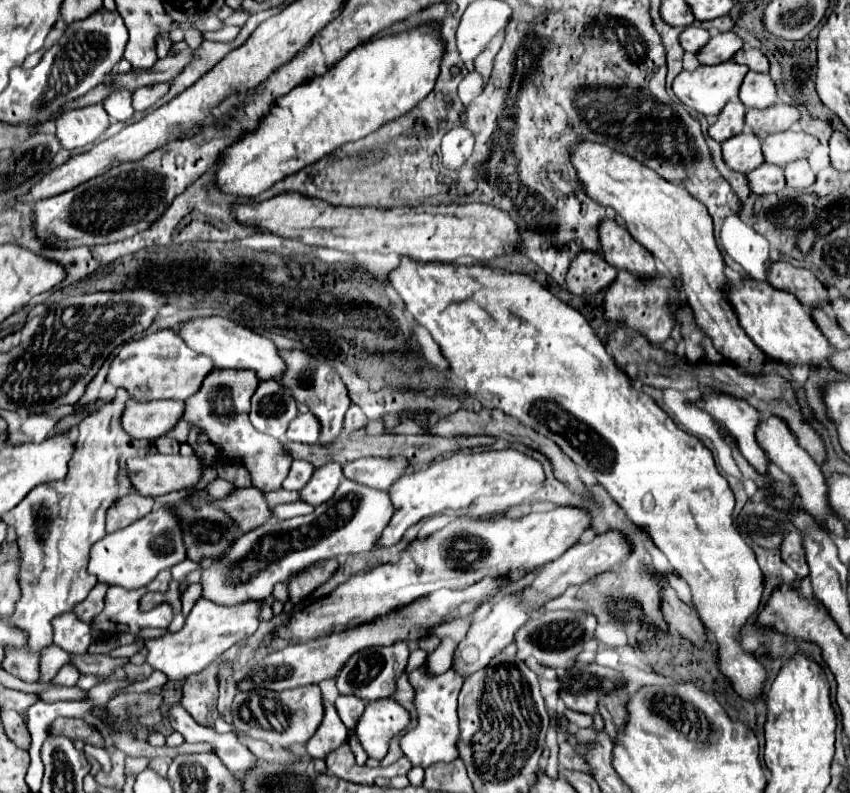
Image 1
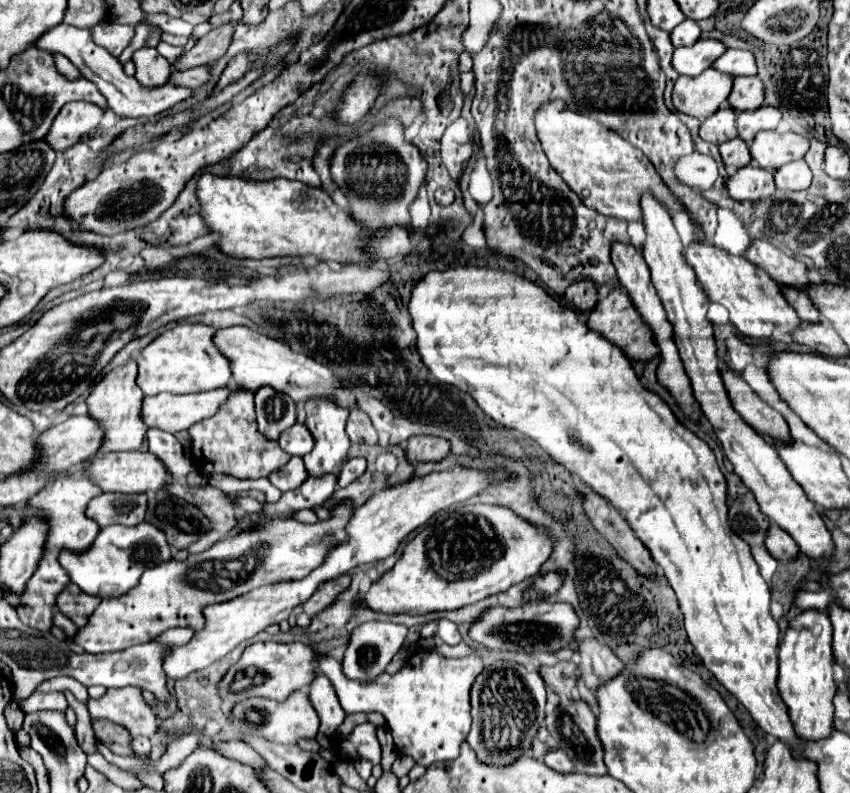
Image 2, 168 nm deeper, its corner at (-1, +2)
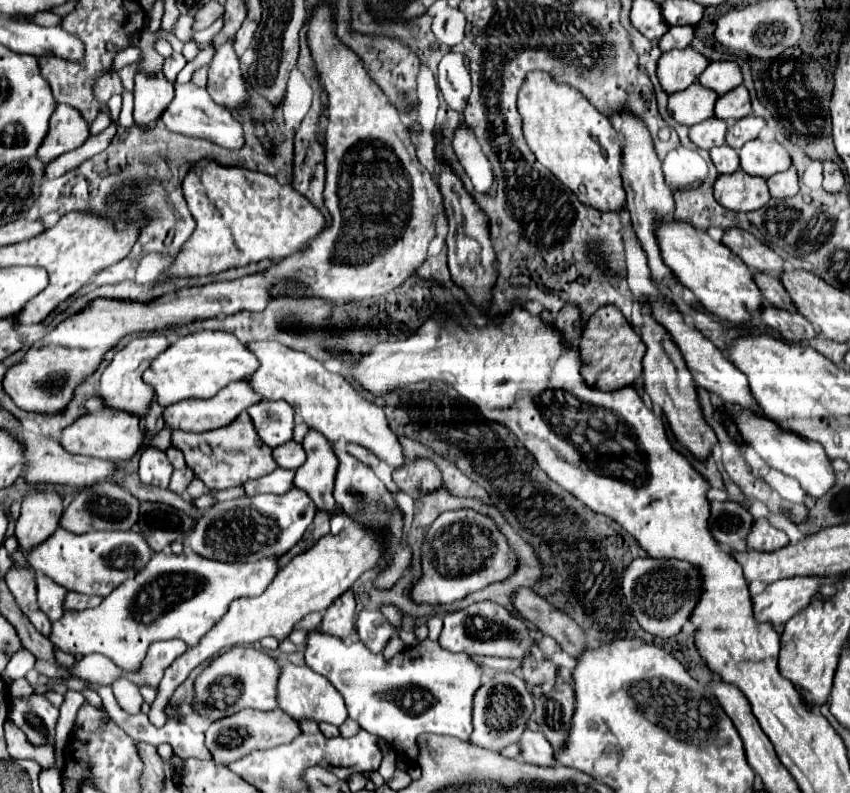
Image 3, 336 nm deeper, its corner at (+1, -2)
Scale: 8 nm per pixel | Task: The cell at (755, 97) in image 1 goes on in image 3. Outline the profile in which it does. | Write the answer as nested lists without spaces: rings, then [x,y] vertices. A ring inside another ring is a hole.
[[[736,86],[734,90],[722,94],[714,108],[714,114],[722,120],[738,120],[748,116],[750,112],[752,112],[752,104],[746,86]]]

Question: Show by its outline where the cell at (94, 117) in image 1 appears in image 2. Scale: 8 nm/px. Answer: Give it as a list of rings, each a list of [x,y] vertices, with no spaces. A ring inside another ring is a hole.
[[[68,102],[60,114],[54,118],[50,132],[46,134],[48,146],[52,150],[64,150],[74,146],[82,134],[94,130],[100,124],[102,110],[90,102]]]

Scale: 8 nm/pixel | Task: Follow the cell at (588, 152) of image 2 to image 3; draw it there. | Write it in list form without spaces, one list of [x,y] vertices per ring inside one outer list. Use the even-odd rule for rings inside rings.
[[[530,72],[520,94],[518,110],[524,120],[524,138],[536,160],[568,186],[576,198],[602,212],[620,212],[626,206],[622,184],[620,134],[610,120],[594,110],[572,86],[556,84],[546,72]]]

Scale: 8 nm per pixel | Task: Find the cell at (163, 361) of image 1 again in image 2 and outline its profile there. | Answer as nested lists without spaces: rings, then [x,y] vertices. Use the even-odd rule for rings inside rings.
[[[178,324],[176,328],[160,334],[150,342],[138,362],[138,386],[146,396],[170,392],[170,394],[190,394],[206,392],[216,388],[226,388],[232,380],[232,368],[228,358],[220,354],[212,340],[212,330],[204,324]]]

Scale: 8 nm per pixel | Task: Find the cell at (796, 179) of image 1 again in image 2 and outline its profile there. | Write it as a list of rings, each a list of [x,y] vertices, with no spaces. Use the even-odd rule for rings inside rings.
[[[804,160],[788,162],[774,172],[774,182],[778,190],[806,190],[812,182],[812,172]]]

